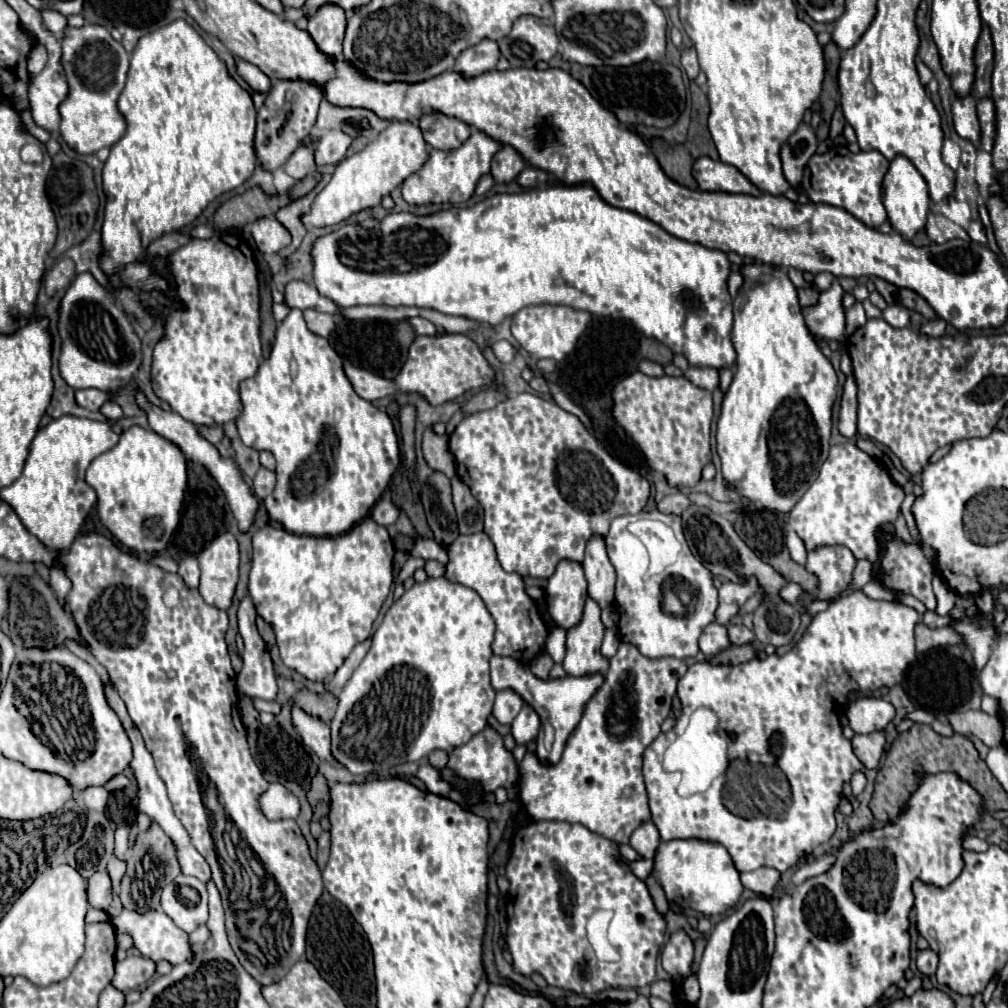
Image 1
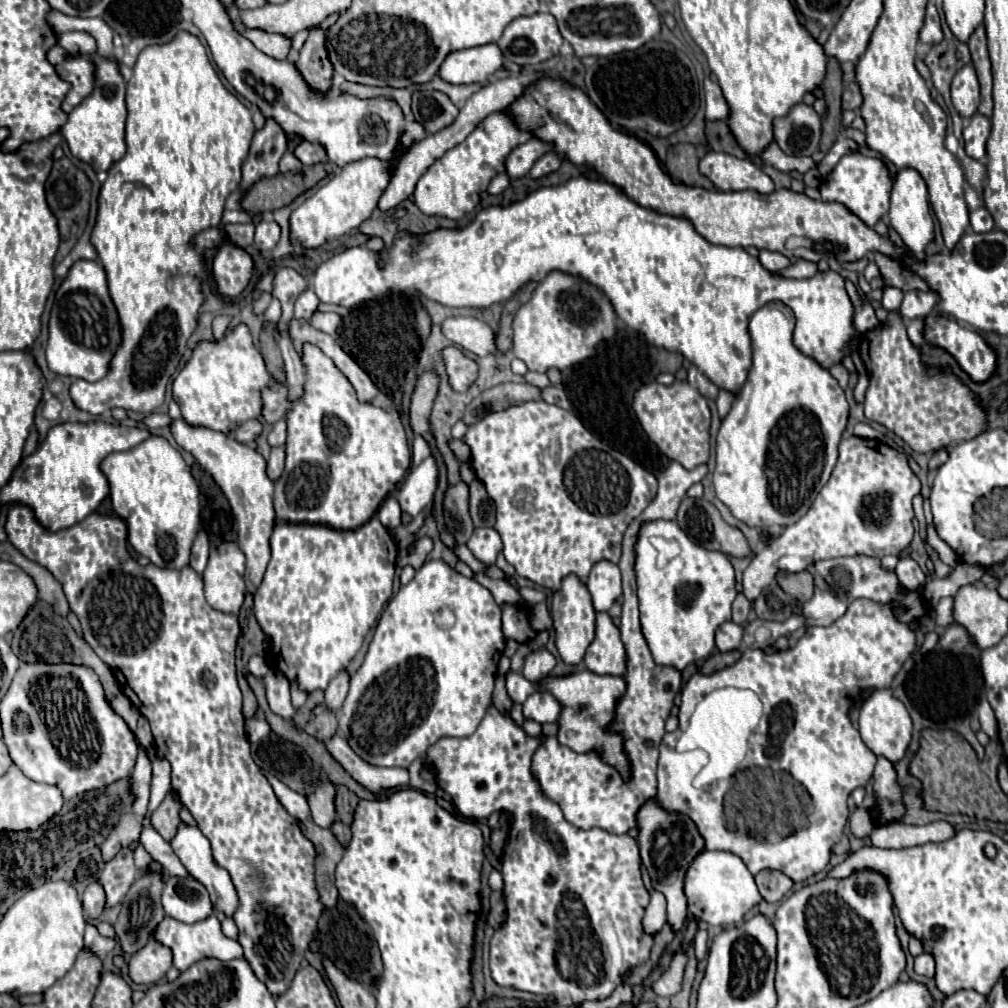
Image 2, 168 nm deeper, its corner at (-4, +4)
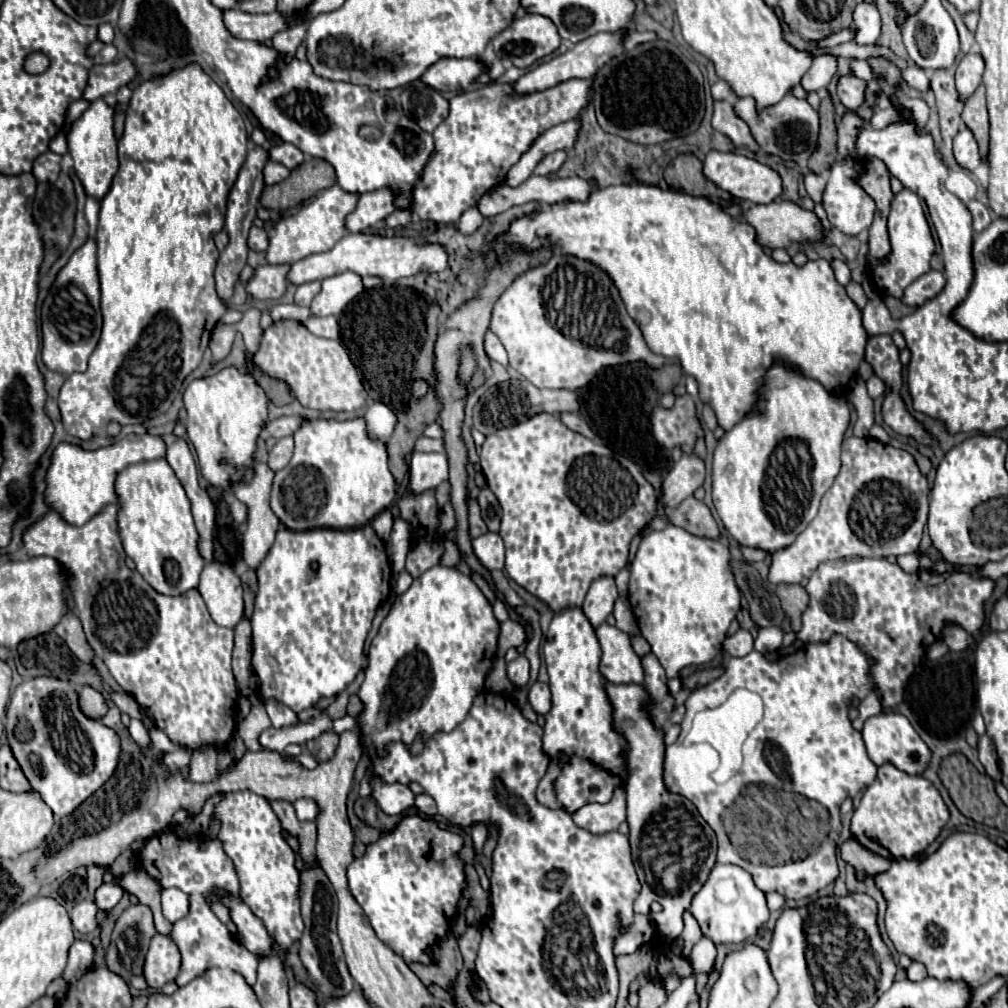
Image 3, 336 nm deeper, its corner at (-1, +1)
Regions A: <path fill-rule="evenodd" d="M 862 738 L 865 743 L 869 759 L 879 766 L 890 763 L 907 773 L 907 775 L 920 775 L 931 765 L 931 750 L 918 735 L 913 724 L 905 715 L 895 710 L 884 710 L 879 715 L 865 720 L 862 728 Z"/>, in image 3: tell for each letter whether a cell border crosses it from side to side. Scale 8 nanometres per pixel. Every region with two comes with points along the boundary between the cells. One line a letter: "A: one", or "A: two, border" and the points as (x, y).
A: one

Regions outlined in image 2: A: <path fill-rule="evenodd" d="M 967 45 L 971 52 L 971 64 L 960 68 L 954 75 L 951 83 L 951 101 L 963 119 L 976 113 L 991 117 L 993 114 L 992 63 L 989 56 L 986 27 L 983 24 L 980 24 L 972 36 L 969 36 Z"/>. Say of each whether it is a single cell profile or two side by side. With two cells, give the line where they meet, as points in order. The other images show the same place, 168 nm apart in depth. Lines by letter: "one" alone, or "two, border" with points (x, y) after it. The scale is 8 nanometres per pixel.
A: two, border (972, 63), (980, 93), (980, 101), (977, 106), (978, 112)

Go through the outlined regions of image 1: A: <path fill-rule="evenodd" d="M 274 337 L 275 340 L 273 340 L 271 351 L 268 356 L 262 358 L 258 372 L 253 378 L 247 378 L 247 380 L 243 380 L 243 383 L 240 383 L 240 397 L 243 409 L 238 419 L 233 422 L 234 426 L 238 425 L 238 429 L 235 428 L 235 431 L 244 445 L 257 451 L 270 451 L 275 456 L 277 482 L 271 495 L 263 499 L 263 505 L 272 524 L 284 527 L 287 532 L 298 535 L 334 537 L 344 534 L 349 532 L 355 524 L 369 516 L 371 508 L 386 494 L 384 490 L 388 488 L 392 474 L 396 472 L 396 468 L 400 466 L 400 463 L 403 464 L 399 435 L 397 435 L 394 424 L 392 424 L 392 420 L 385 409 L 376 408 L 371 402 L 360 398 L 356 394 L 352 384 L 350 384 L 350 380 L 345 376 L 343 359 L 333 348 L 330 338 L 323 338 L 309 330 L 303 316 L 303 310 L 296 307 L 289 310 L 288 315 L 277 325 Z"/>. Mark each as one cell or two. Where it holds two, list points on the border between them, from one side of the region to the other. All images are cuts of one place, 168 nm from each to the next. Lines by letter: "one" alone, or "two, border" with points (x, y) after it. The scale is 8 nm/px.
A: one

